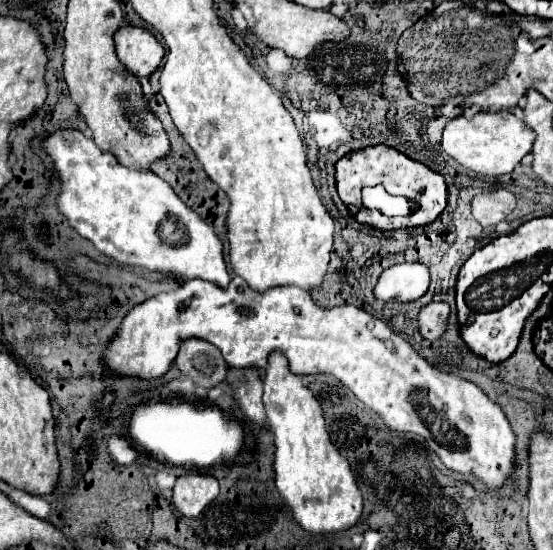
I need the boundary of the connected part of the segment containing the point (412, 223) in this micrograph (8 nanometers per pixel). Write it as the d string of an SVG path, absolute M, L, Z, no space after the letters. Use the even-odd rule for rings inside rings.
M372 146L364 148L358 152L346 154L338 164L336 164L336 188L342 198L342 202L354 212L356 220L362 224L368 224L378 230L398 230L398 228L416 228L416 226L426 226L432 224L446 208L448 204L448 186L442 174L430 170L422 162L416 162L398 150L390 146ZM374 184L384 184L390 194L402 194L410 200L418 202L418 208L406 216L406 218L388 218L382 216L378 210L366 210L362 208L362 188L364 186L374 186Z

